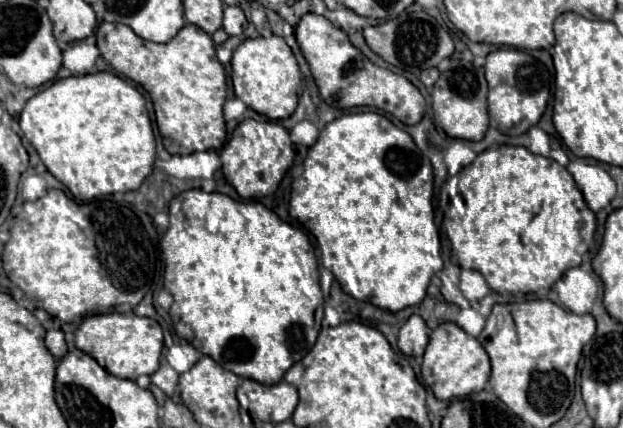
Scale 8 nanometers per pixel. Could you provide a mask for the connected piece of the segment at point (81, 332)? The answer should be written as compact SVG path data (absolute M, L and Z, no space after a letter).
M99 314L89 316L81 322L75 332L75 346L93 356L107 372L117 378L137 380L141 374L153 374L159 368L159 356L163 350L163 330L157 320L141 318L135 314Z

